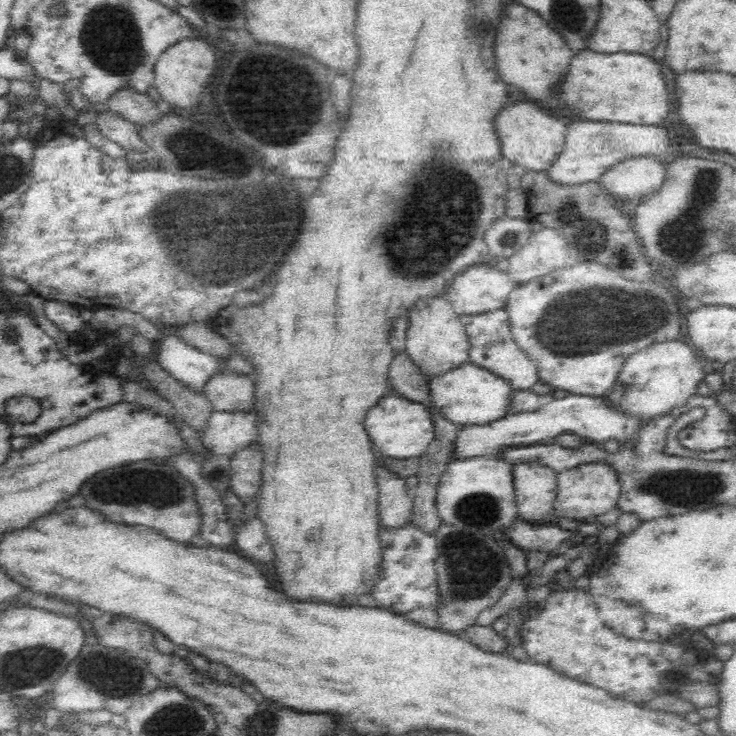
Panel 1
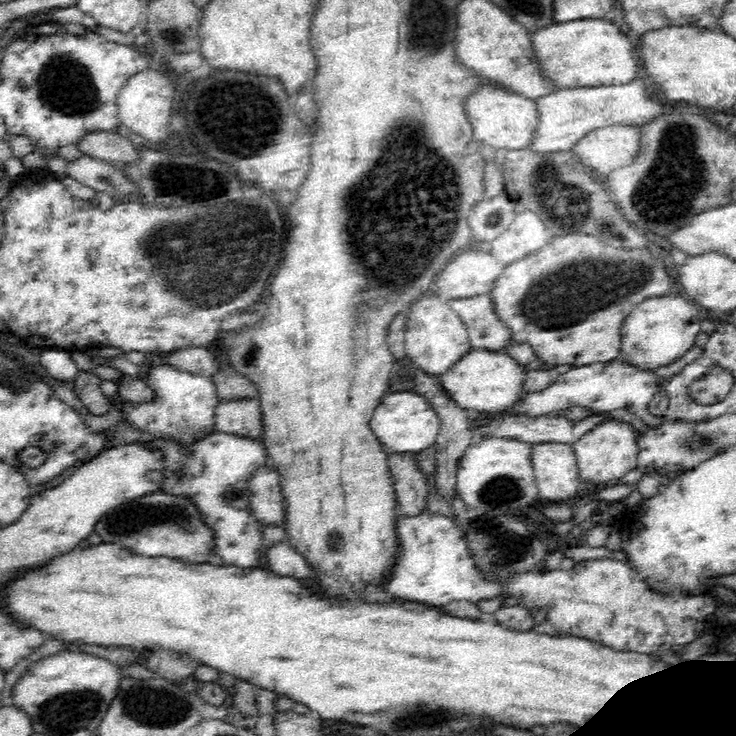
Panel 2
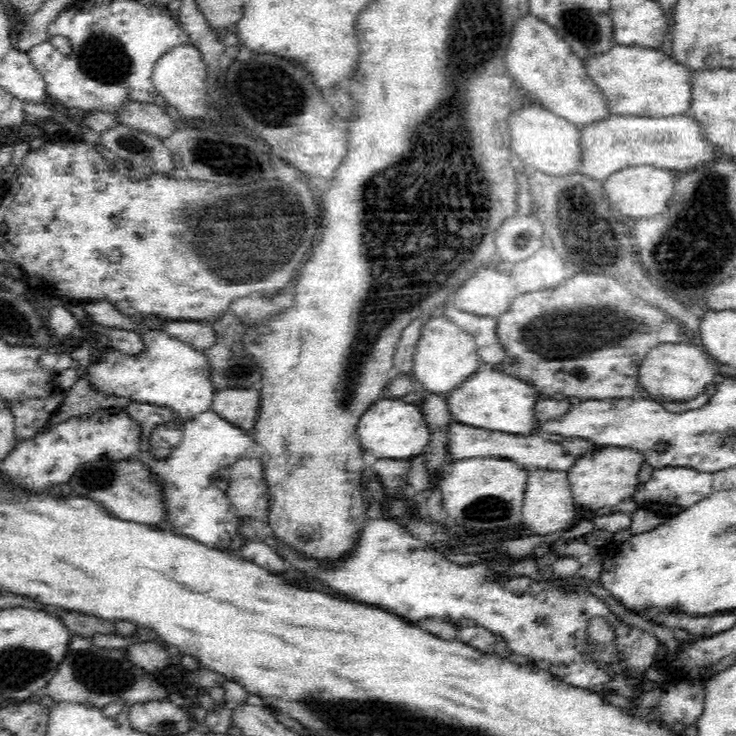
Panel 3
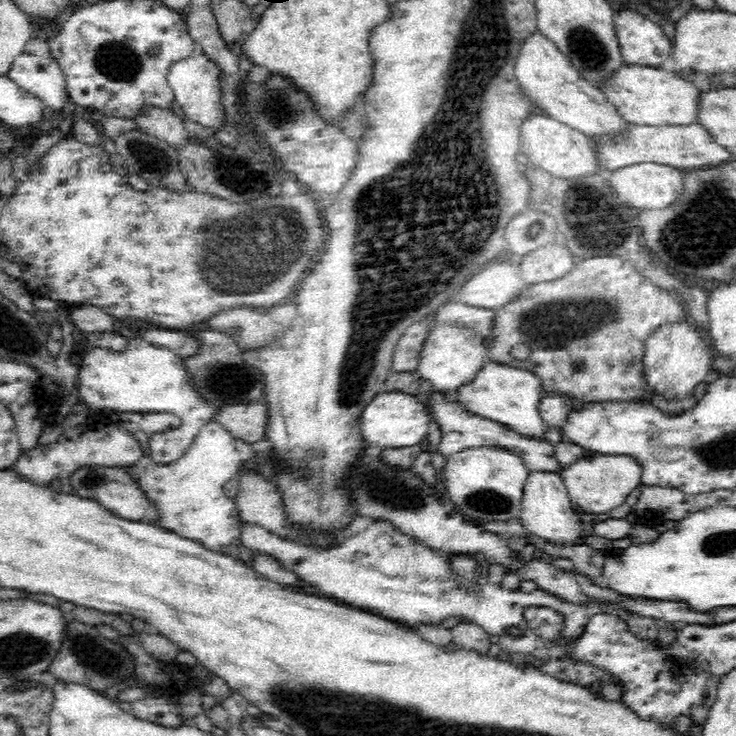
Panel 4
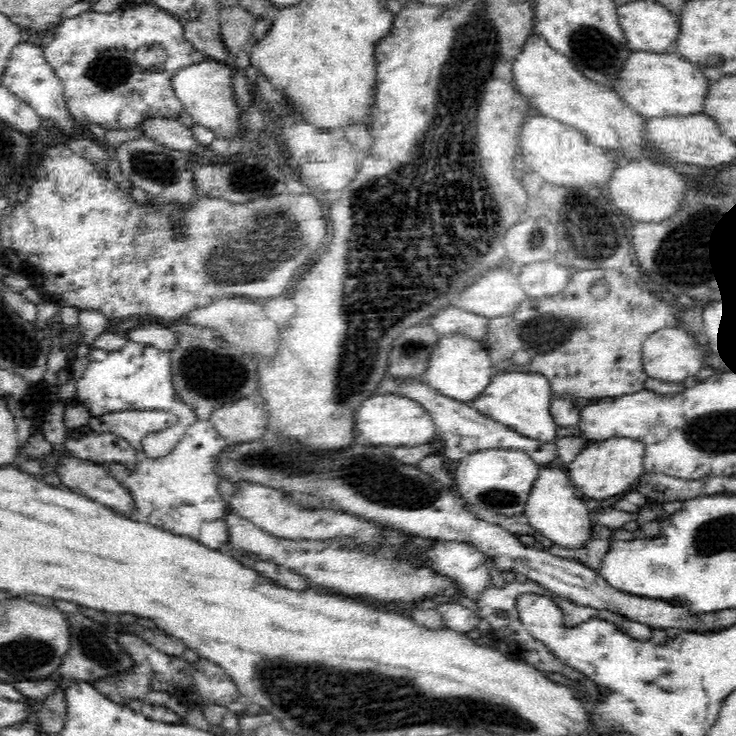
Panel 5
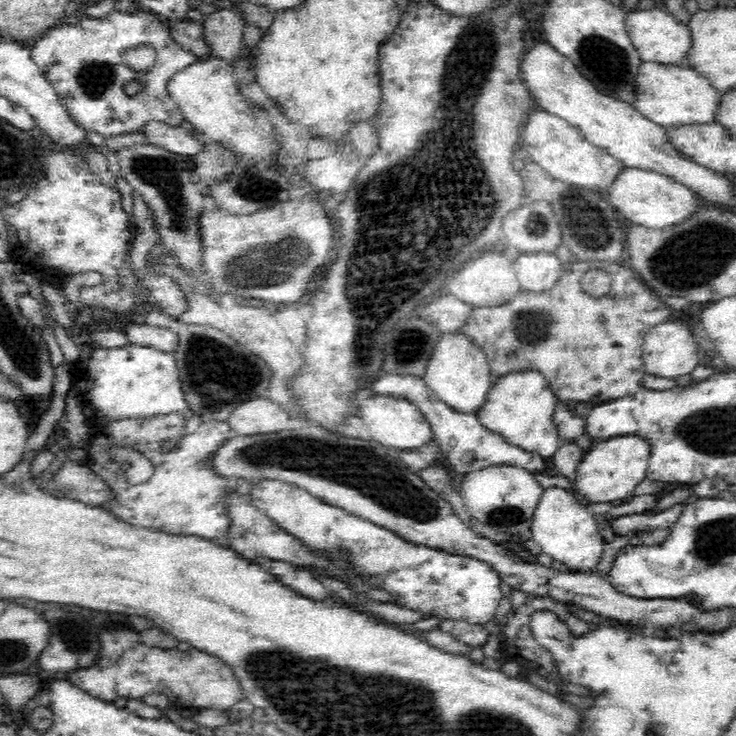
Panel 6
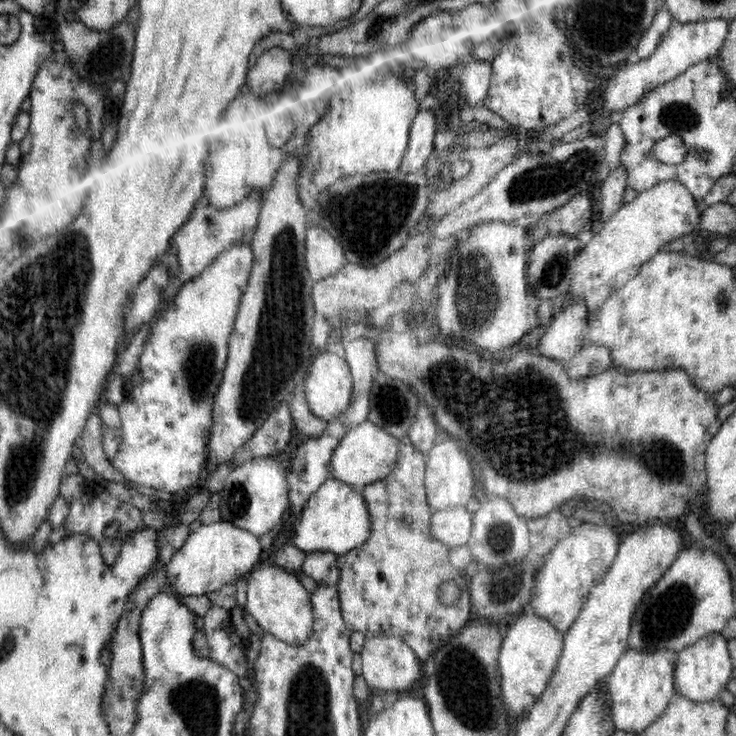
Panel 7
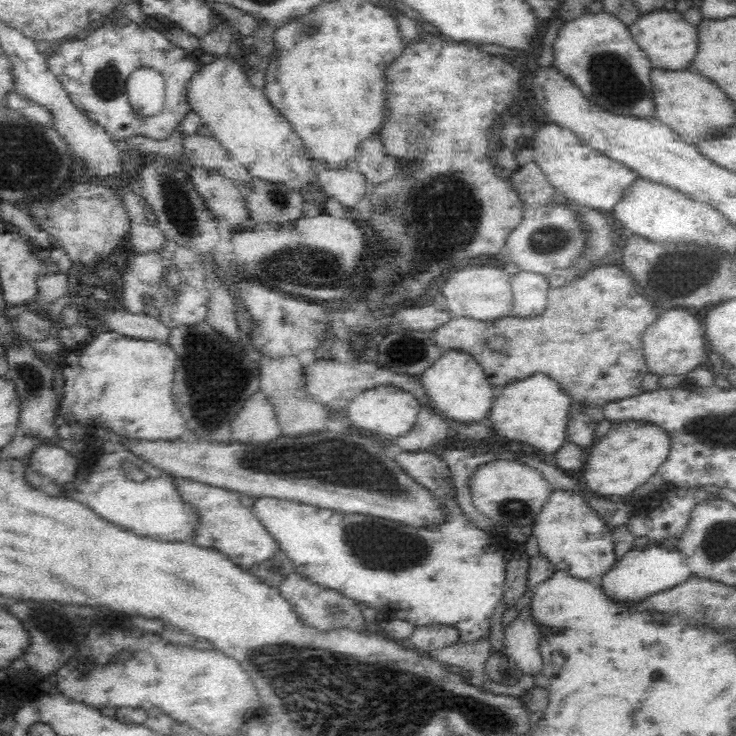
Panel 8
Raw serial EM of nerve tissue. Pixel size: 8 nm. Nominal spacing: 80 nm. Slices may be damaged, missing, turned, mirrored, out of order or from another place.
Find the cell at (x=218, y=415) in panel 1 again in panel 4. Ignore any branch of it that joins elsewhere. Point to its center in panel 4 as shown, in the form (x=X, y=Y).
(x=190, y=493)

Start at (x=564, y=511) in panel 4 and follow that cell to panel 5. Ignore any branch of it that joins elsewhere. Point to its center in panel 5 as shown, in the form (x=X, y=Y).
(x=552, y=508)

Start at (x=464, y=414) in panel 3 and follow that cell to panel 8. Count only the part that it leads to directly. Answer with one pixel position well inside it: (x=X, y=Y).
(x=534, y=410)

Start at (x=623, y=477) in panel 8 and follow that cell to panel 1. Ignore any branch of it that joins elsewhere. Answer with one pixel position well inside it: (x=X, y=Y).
(x=592, y=489)

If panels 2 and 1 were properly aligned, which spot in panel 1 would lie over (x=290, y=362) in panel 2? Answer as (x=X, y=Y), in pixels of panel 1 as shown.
(x=292, y=351)

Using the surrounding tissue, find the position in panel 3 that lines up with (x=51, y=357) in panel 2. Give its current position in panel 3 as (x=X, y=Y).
(x=56, y=307)

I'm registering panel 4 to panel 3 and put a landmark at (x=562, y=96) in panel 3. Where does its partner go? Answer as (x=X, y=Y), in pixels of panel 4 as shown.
(x=565, y=105)

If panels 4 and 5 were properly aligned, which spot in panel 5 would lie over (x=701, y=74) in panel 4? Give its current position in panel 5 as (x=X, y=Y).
(x=702, y=56)

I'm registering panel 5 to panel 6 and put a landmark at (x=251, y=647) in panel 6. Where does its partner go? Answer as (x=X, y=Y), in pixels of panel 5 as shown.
(x=250, y=647)

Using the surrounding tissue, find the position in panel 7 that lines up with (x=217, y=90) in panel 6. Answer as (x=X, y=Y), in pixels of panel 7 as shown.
(x=668, y=216)

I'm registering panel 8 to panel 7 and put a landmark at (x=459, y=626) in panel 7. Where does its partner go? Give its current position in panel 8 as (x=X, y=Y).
(x=627, y=275)

